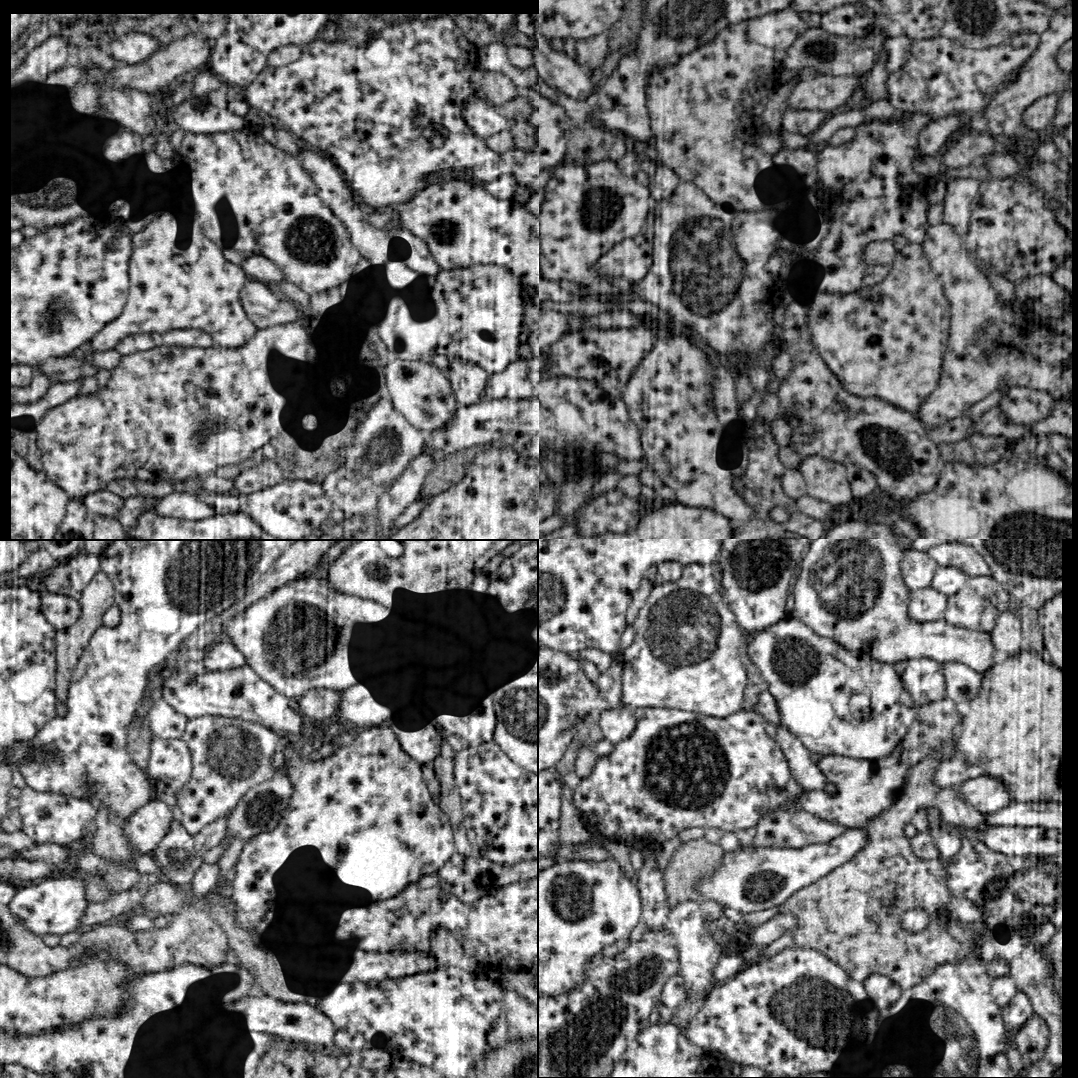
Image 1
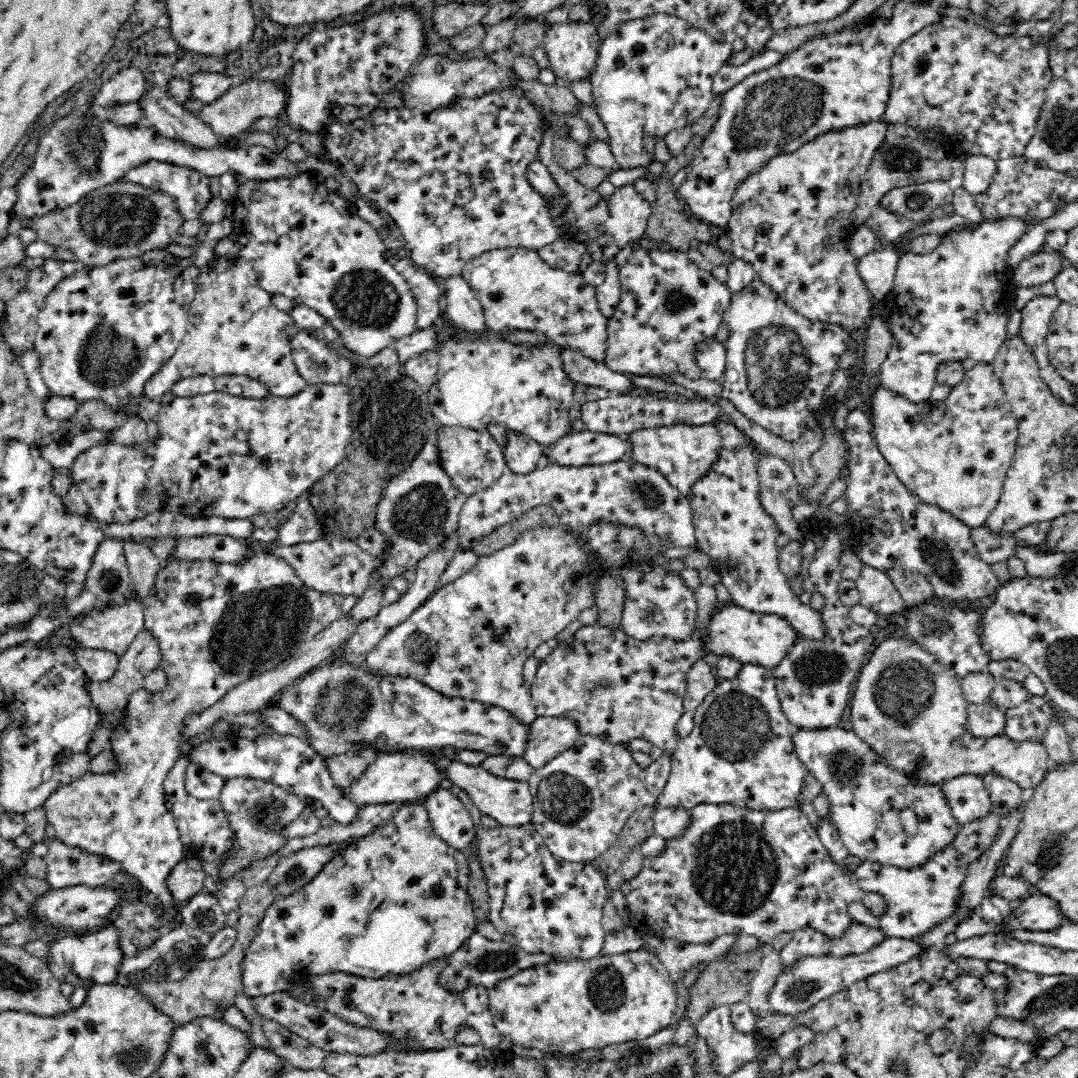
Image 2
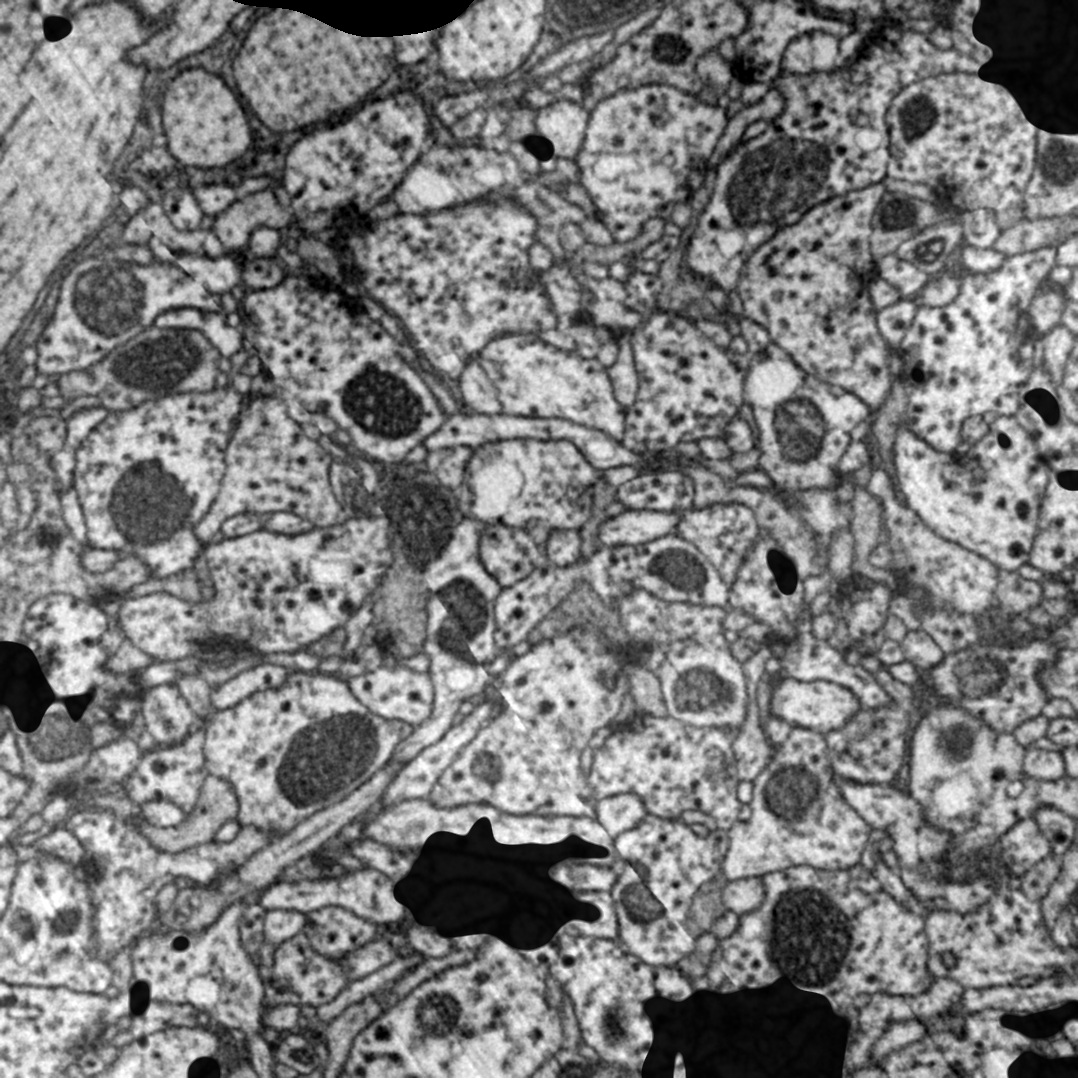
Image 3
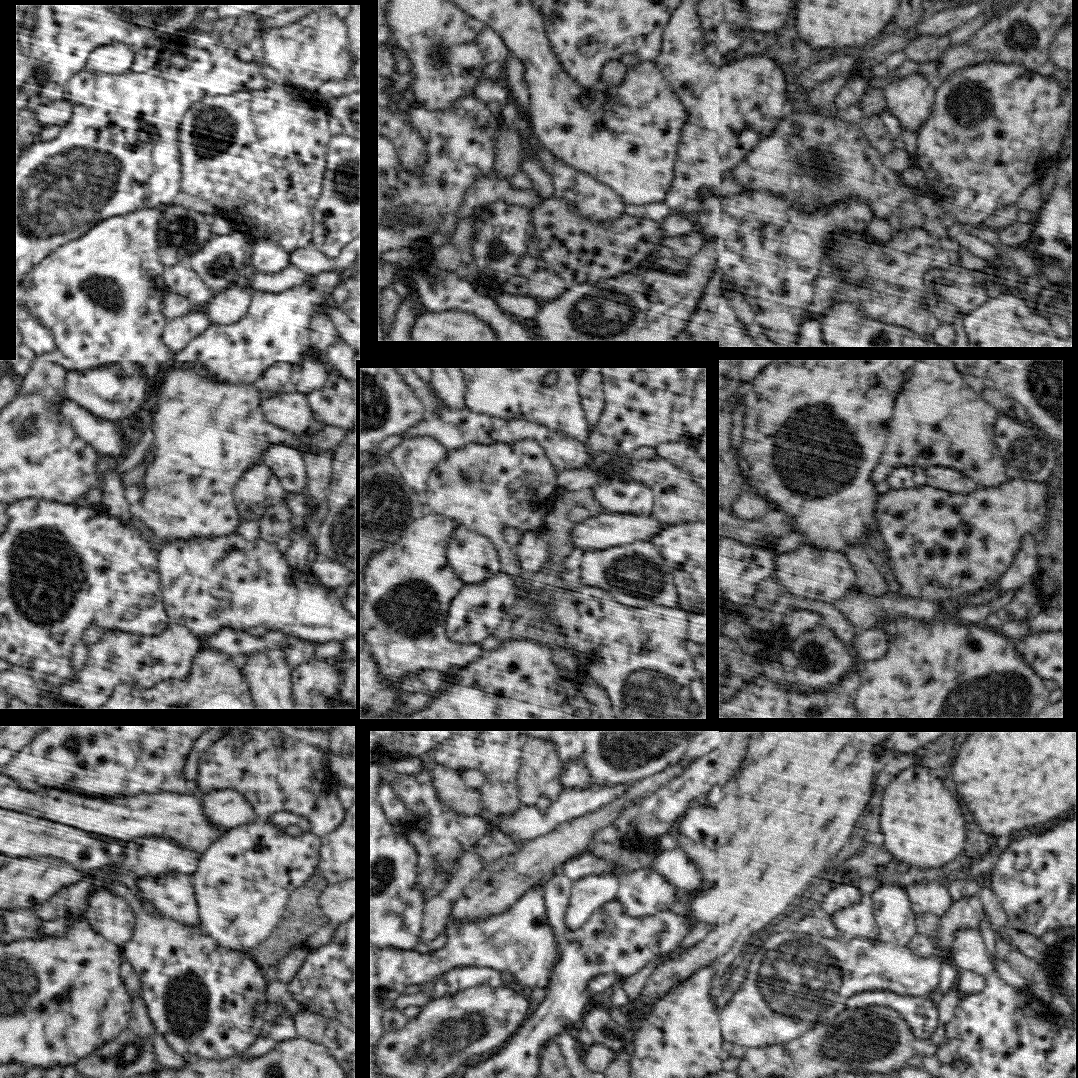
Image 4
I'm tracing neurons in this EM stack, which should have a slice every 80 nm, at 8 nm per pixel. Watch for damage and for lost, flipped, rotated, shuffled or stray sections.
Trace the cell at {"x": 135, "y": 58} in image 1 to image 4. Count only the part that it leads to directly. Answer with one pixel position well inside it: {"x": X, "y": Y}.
{"x": 924, "y": 896}

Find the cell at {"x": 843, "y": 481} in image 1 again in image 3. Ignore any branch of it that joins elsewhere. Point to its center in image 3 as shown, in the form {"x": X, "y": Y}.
{"x": 920, "y": 649}

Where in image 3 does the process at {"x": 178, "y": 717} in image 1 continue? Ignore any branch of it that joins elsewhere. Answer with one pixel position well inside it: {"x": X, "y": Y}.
{"x": 279, "y": 925}

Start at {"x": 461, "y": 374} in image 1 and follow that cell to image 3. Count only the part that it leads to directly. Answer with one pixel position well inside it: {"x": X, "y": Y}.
{"x": 564, "y": 549}

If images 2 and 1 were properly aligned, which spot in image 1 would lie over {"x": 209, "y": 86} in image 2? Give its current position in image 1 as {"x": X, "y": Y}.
{"x": 136, "y": 43}

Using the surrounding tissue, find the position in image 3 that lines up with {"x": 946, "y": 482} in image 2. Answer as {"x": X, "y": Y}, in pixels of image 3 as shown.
{"x": 980, "y": 530}

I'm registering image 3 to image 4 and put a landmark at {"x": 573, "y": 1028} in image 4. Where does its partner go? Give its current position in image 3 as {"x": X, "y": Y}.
{"x": 269, "y": 1063}

